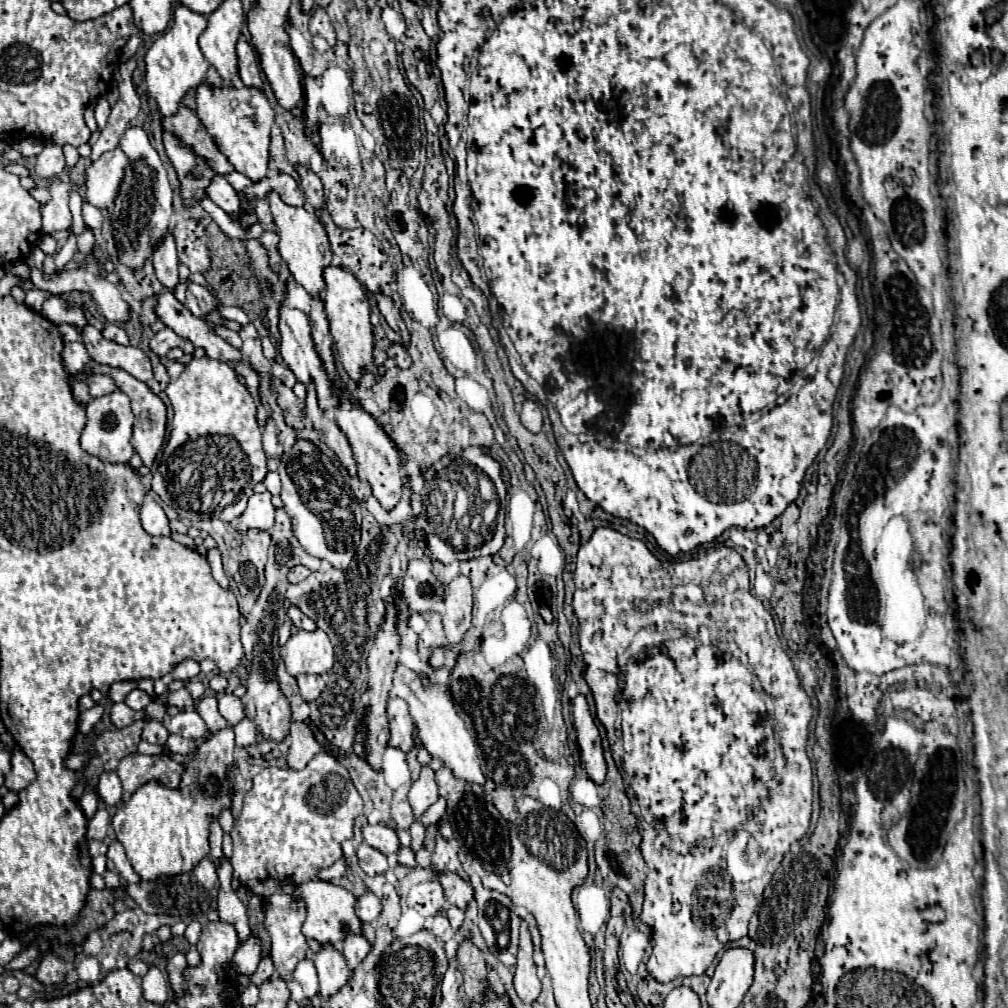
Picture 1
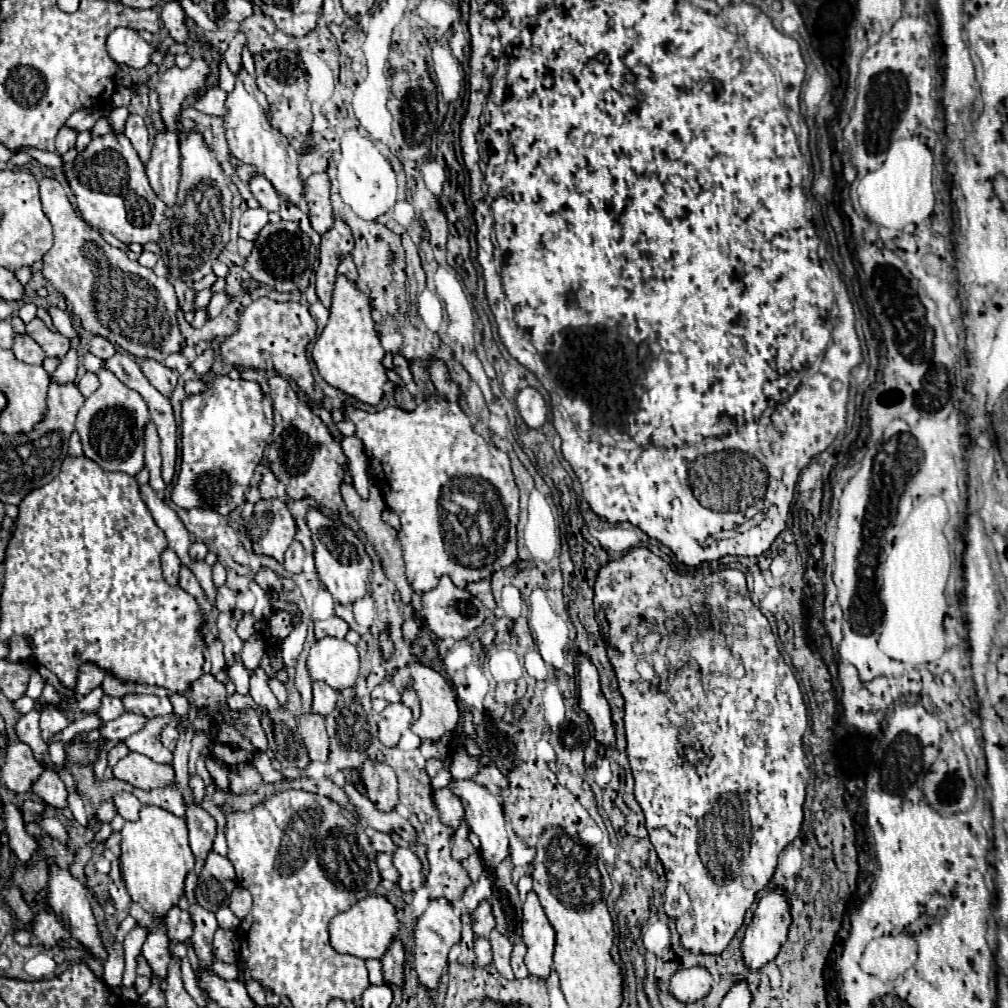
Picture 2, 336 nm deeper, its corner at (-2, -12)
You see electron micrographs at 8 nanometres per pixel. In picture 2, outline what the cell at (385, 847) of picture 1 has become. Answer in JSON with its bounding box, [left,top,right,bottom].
[394,848,424,892]

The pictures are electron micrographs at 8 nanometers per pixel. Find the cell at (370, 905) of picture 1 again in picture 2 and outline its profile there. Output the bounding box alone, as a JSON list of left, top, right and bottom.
[380,938,404,988]

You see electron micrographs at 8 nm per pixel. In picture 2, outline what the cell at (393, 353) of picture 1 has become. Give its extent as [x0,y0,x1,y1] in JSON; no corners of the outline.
[394,354,412,384]

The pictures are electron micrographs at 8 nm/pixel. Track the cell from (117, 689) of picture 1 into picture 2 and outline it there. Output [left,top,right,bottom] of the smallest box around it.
[74,662,106,696]

